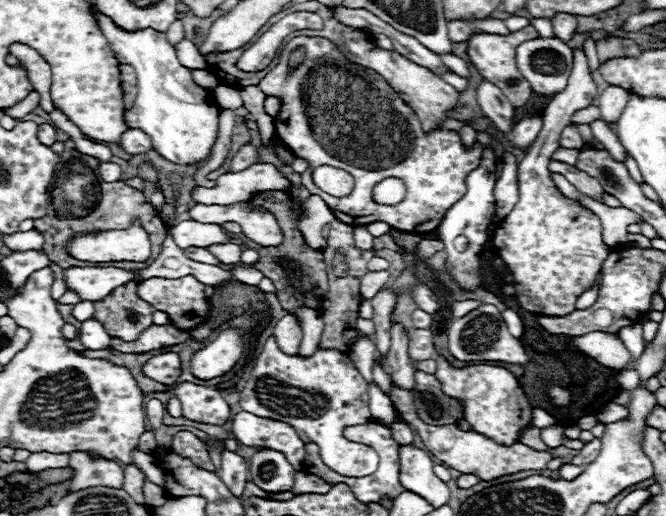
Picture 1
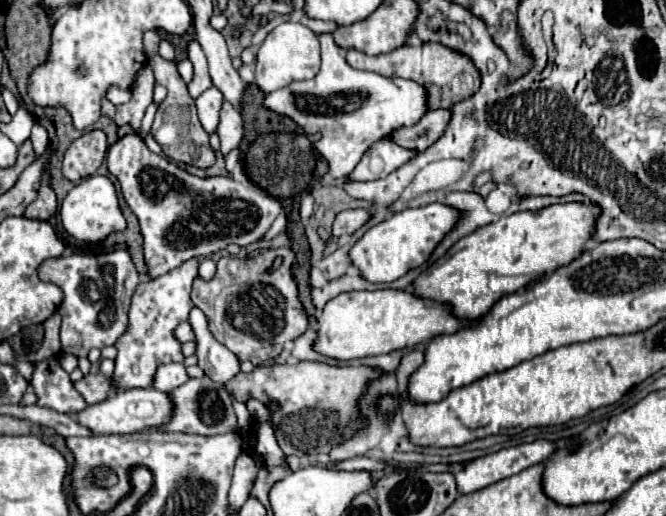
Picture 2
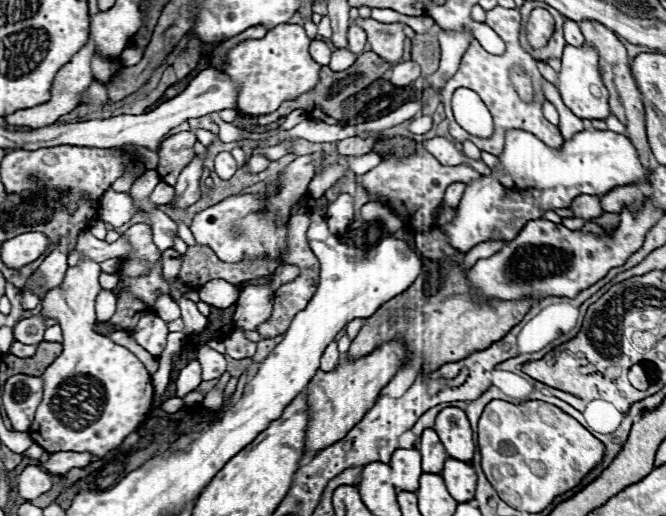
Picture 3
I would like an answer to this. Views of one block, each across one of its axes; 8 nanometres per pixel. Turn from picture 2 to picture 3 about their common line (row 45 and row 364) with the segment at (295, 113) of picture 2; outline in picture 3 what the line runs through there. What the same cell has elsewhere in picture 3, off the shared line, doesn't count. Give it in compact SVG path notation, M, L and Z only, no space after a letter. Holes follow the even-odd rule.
M330 342L328 348L326 348L326 352L322 354L320 370L324 370L324 372L334 370L334 366L338 364L338 358L340 358L340 352L338 352L338 348L336 348L336 342Z

